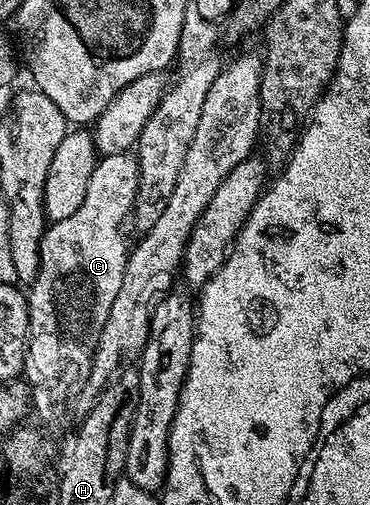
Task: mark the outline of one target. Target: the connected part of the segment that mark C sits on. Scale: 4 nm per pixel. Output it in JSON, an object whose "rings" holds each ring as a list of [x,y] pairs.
{"rings":[[[129,151],[122,154],[108,154],[103,156],[92,171],[92,179],[88,179],[88,191],[84,191],[84,203],[80,203],[80,207],[72,215],[68,215],[68,219],[60,219],[46,226],[46,233],[40,243],[40,271],[36,275],[36,279],[29,282],[28,285],[26,306],[28,307],[28,315],[30,316],[30,340],[28,342],[28,352],[24,366],[24,380],[30,386],[32,409],[36,417],[38,413],[38,417],[42,421],[60,420],[66,413],[66,404],[77,395],[78,389],[80,393],[80,390],[85,386],[86,380],[88,379],[94,352],[100,339],[100,331],[104,329],[104,319],[108,319],[108,311],[112,311],[112,302],[116,299],[116,291],[120,291],[120,279],[124,279],[128,244],[126,245],[126,237],[122,234],[122,224],[125,221],[127,224],[128,218],[133,214],[139,179],[138,158],[133,152]]]}

